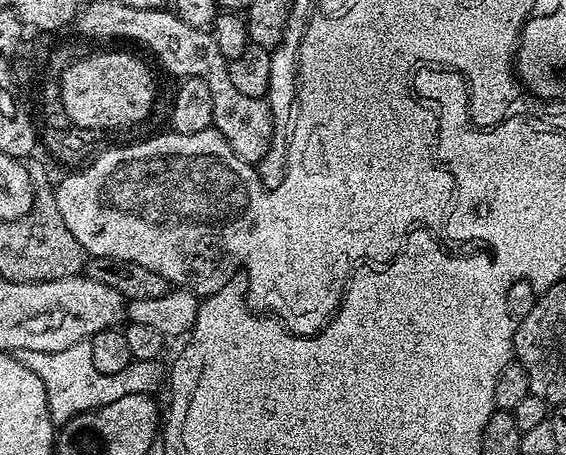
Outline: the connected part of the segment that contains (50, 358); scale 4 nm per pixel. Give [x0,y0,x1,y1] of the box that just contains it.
[19,340,166,427]

